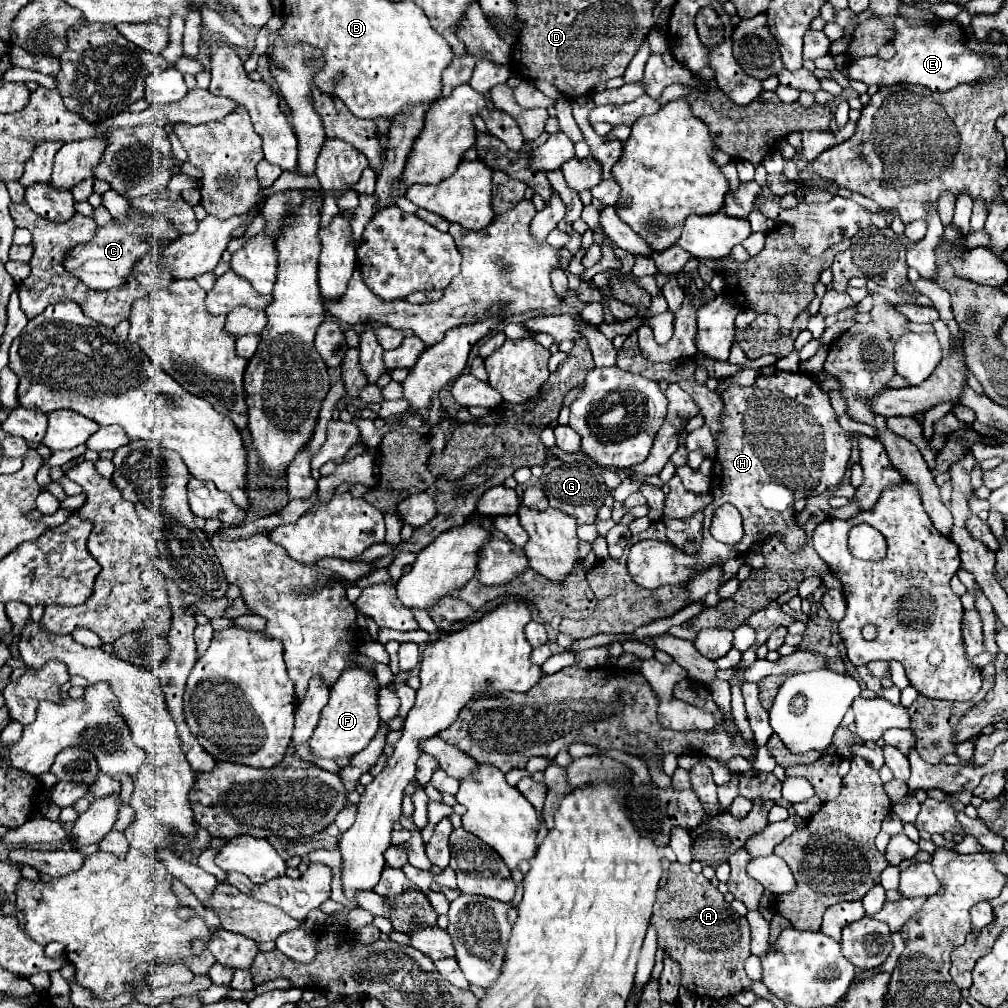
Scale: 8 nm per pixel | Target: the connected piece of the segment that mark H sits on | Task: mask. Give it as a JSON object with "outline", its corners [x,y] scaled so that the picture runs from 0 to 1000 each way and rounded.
{"outline":[[[772,367],[768,372],[752,374],[747,383],[726,380],[715,394],[718,395],[718,433],[712,437],[706,490],[708,500],[724,498],[734,506],[738,514],[738,534],[728,542],[716,542],[716,538],[704,532],[704,522],[698,518],[694,552],[683,552],[667,544],[665,538],[631,538],[623,550],[623,565],[629,577],[639,583],[681,579],[690,563],[736,552],[772,528],[778,532],[778,540],[784,548],[794,548],[798,528],[790,522],[788,498],[825,486],[837,476],[843,456],[841,431],[831,421],[823,393],[800,371]]]}

